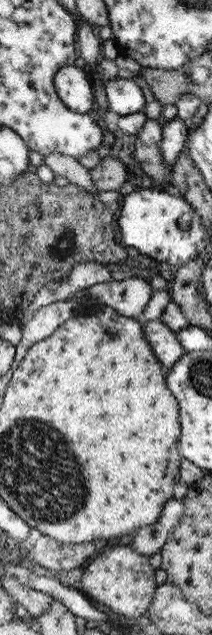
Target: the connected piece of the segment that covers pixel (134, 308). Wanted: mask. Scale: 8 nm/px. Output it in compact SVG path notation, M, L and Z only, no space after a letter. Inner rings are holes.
M144 278L100 282L88 287L91 297L114 308L123 317L141 318L145 305L152 297L152 287Z

